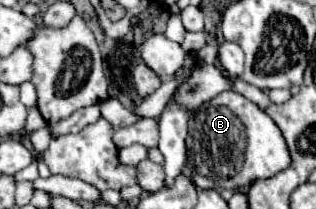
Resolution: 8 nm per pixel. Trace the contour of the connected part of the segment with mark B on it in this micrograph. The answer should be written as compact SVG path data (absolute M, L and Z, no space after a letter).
M228 89L214 99L200 105L198 111L192 113L188 121L188 159L192 163L192 181L200 189L248 189L256 179L266 179L276 175L278 171L284 171L290 167L290 153L286 147L286 141L282 137L282 131L276 127L272 117L256 107L250 99L236 93L234 89Z

